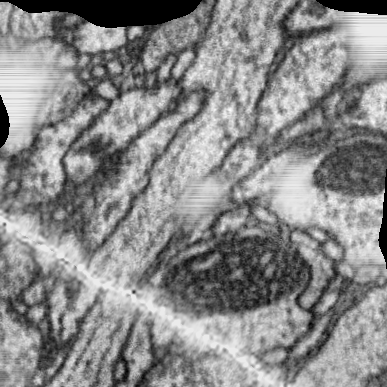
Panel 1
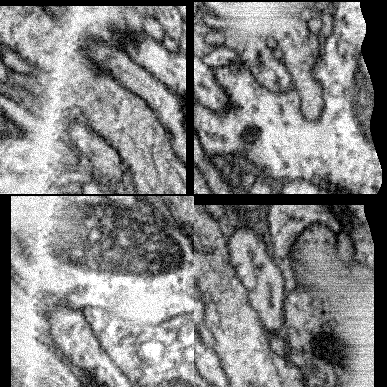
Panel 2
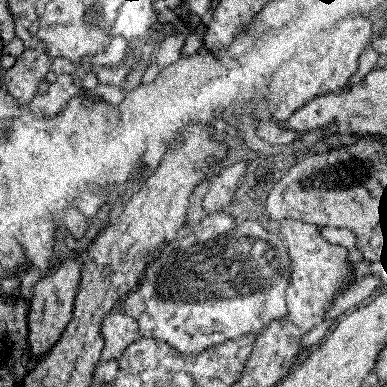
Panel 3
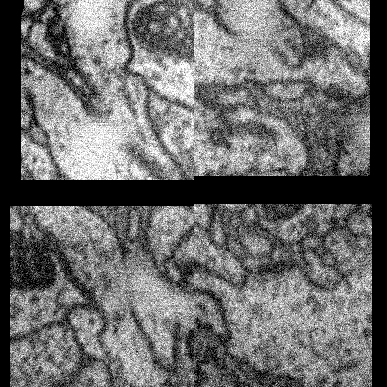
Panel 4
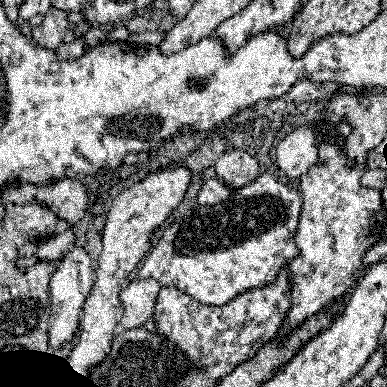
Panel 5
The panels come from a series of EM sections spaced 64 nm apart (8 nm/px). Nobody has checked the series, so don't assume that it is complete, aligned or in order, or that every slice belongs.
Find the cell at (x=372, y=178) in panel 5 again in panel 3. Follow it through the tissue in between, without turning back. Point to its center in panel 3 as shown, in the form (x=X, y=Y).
(x=338, y=237)

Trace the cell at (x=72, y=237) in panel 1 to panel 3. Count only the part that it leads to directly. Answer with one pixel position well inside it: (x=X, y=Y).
(x=54, y=299)

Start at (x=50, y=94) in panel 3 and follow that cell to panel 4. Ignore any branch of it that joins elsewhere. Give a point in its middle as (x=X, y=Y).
(x=326, y=277)

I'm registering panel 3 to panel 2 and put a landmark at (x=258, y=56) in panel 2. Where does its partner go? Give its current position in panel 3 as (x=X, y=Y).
(x=61, y=90)

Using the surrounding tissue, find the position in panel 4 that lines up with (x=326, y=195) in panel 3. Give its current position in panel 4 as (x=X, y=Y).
(x=245, y=144)

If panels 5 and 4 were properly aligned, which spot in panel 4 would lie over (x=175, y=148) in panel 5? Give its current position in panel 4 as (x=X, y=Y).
(x=220, y=371)

